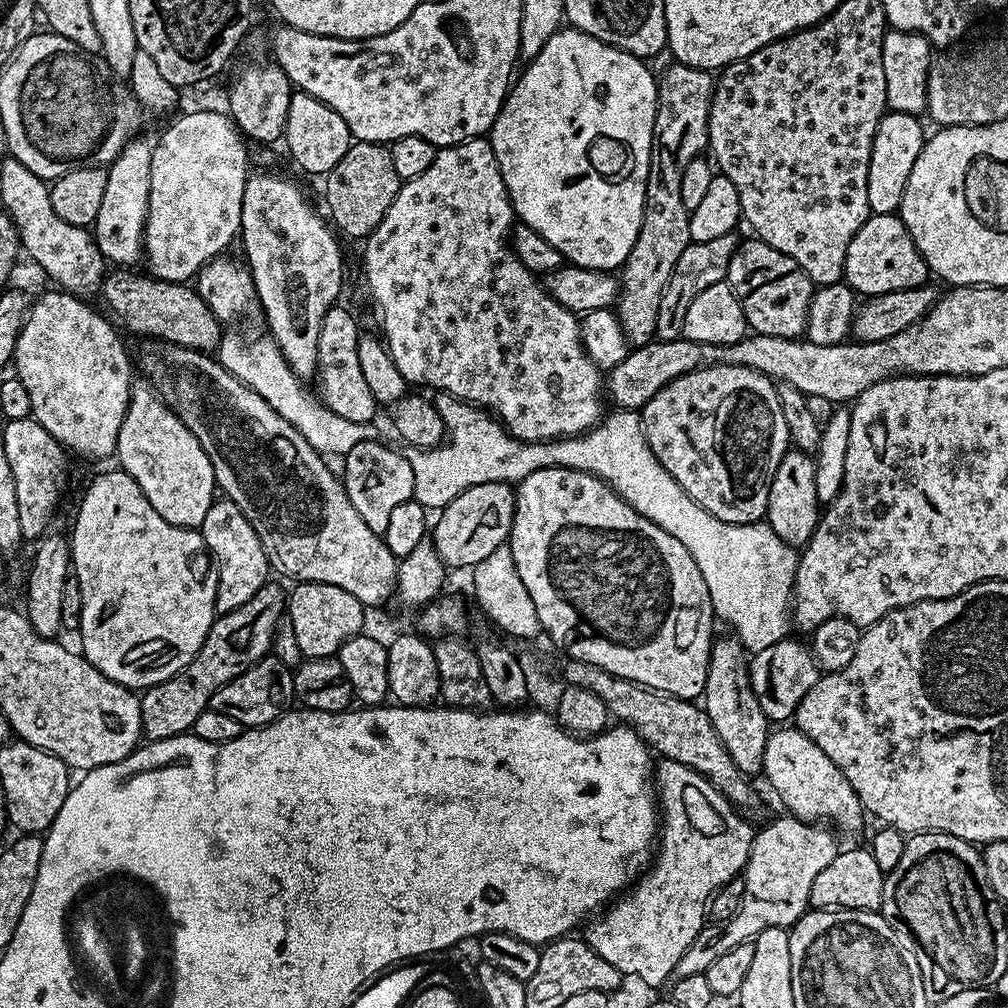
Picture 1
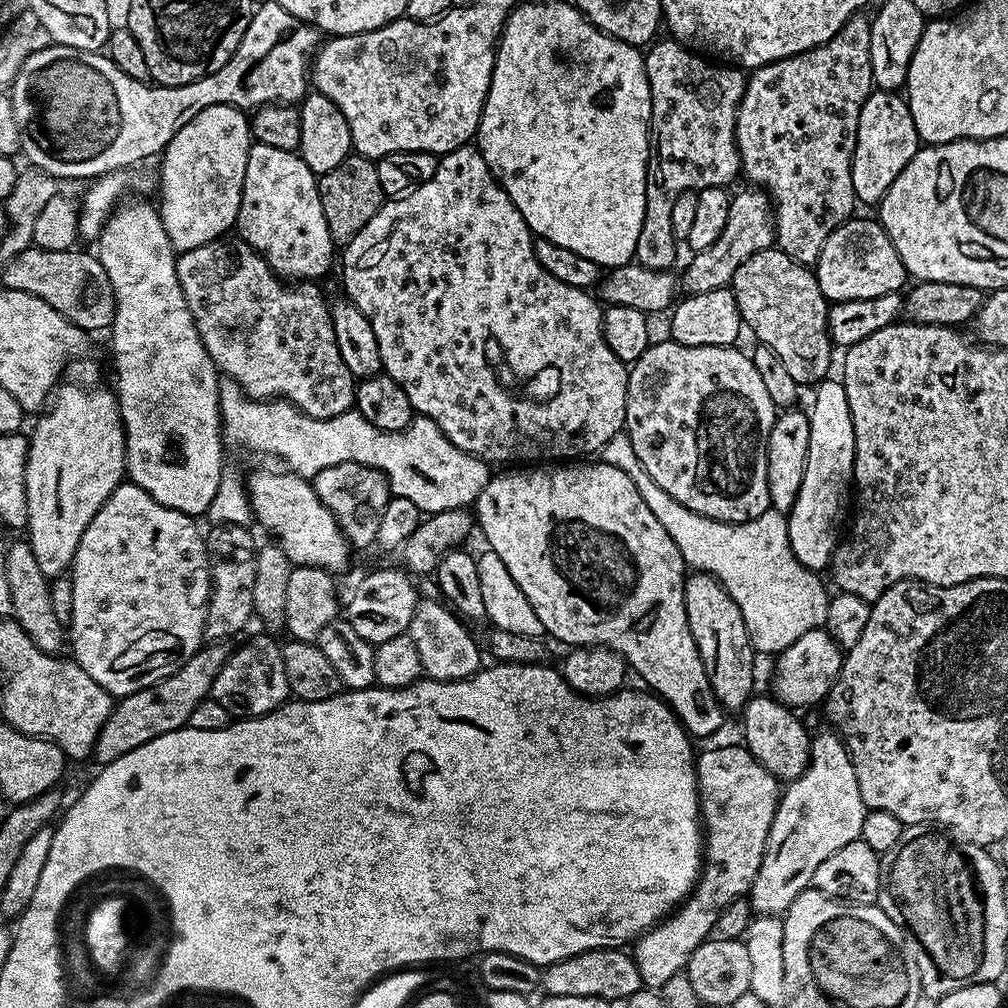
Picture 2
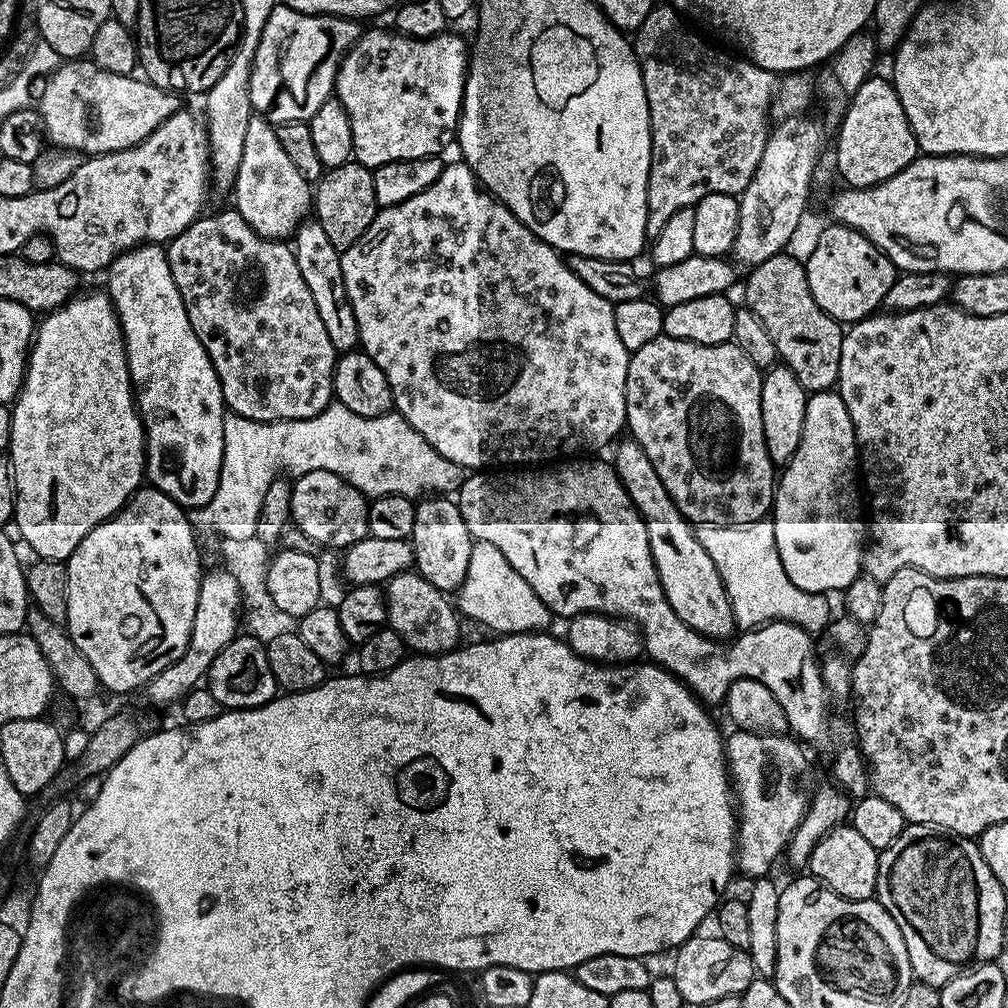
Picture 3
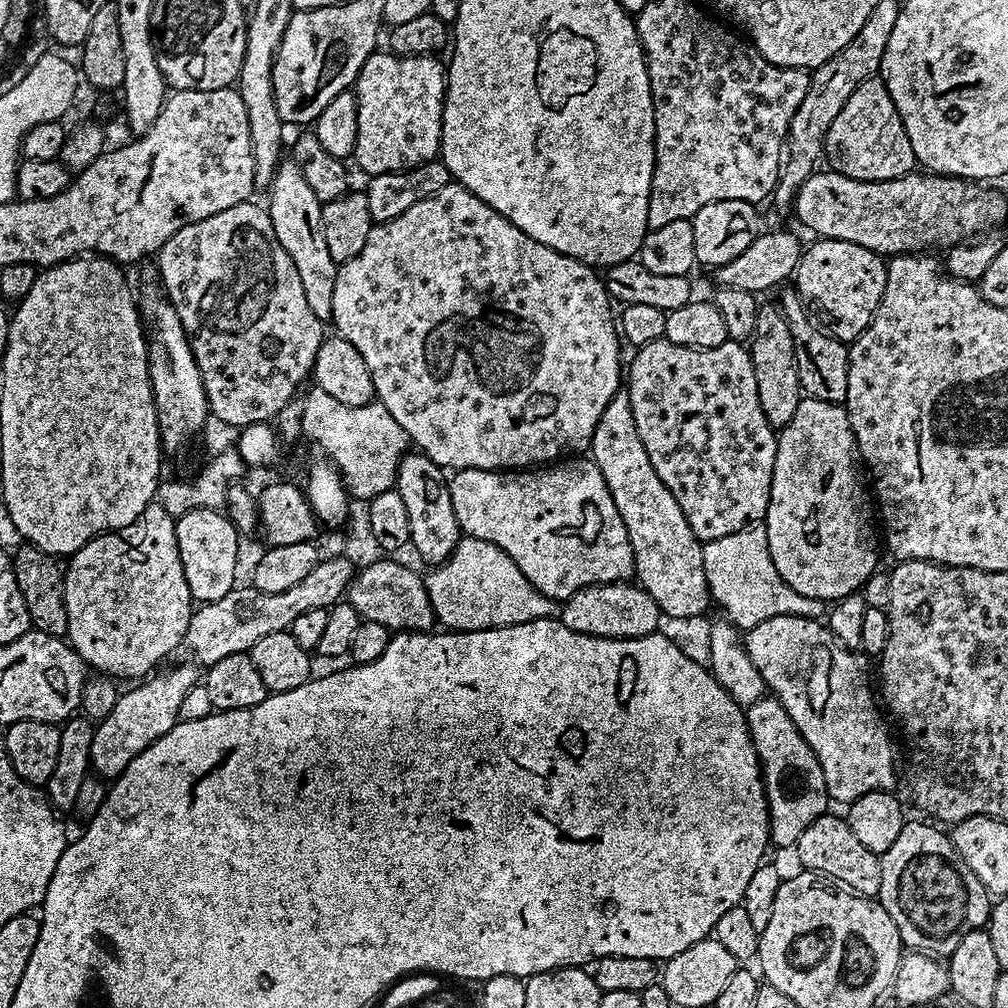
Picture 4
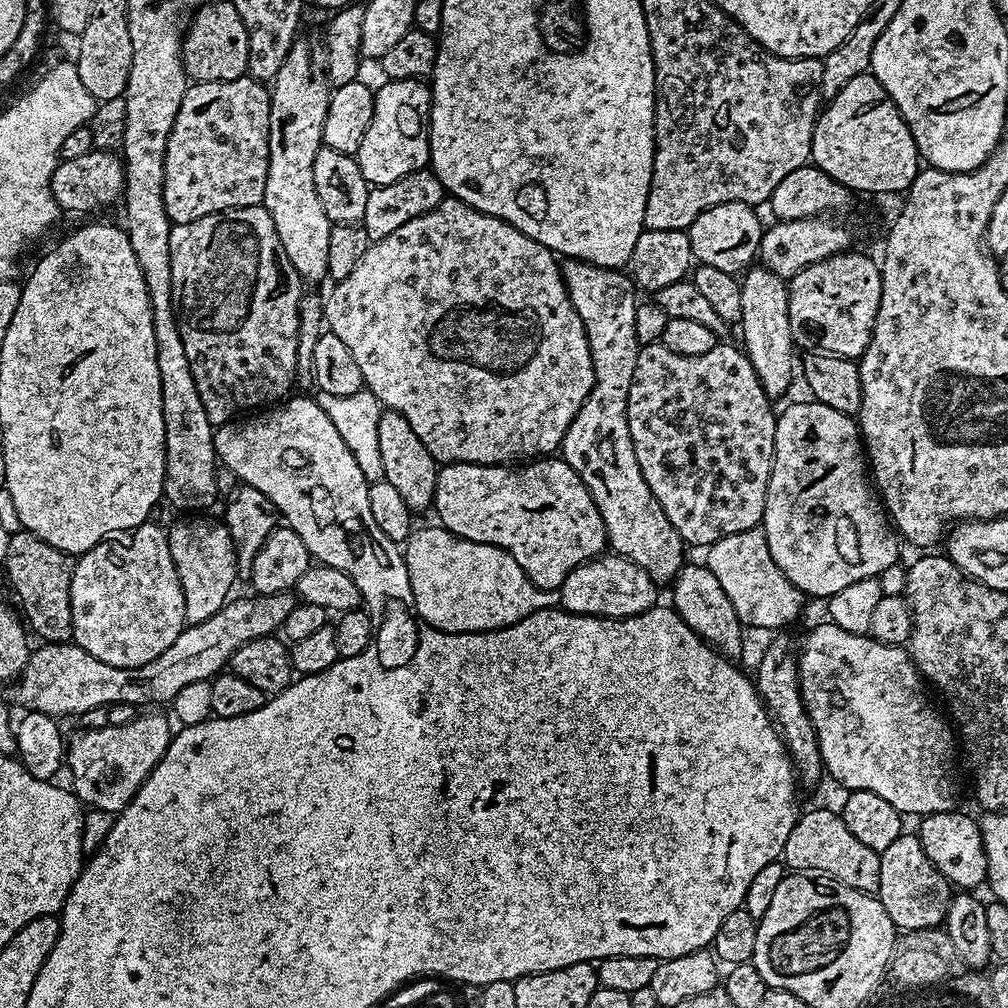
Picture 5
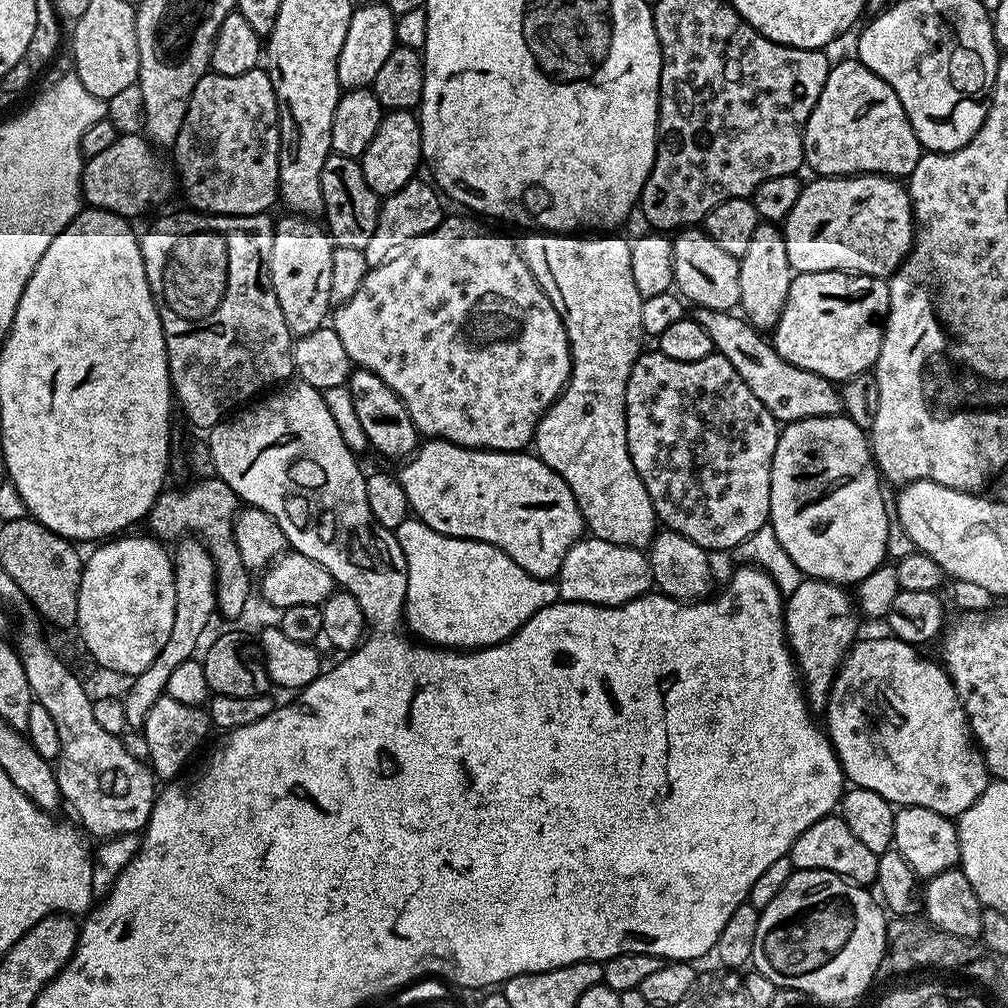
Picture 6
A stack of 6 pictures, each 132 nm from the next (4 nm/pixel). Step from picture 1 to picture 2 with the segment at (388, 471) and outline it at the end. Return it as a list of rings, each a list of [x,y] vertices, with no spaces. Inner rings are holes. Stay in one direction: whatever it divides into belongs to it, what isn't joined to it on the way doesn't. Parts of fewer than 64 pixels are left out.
[[[338,462],[338,466],[326,466],[326,470],[318,470],[318,474],[311,477],[310,483],[326,510],[336,516],[349,545],[357,550],[371,549],[376,543],[378,522],[382,522],[382,510],[386,510],[390,499],[388,477],[377,468],[365,464]]]

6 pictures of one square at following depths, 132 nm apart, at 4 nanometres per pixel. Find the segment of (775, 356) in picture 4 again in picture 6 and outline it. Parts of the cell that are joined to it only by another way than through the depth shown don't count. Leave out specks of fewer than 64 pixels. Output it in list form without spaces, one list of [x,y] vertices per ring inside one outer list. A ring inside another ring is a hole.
[[[762,222],[754,230],[754,238],[750,238],[750,246],[744,256],[739,257],[740,287],[739,311],[745,320],[757,330],[775,329],[778,318],[786,306],[786,298],[790,294],[792,277],[790,258],[786,258],[786,242],[784,233],[775,223]]]

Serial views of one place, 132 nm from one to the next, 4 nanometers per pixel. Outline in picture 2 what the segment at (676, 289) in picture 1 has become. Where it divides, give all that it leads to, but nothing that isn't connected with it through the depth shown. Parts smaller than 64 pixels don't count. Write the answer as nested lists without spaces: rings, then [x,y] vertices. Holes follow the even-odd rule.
[[[745,187],[745,192],[733,195],[730,199],[730,214],[726,218],[726,230],[718,234],[718,242],[701,252],[692,252],[692,261],[682,272],[682,288],[689,296],[702,294],[706,290],[718,290],[725,287],[726,272],[724,264],[735,266],[746,262],[754,254],[773,247],[776,238],[776,221],[774,219],[774,205],[767,192],[755,187]]]

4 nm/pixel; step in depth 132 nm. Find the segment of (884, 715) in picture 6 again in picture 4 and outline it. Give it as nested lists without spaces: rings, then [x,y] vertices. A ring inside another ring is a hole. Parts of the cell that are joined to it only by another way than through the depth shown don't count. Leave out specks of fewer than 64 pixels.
[[[775,616],[766,622],[758,622],[758,626],[747,629],[743,633],[742,639],[745,650],[750,654],[750,662],[754,662],[754,666],[758,666],[758,674],[762,674],[765,689],[775,696],[777,700],[780,700],[782,706],[786,706],[786,714],[790,714],[790,718],[794,718],[794,726],[798,726],[802,738],[806,738],[810,750],[814,750],[814,754],[822,766],[822,774],[826,778],[828,795],[833,801],[844,800],[843,802],[851,802],[867,792],[883,792],[895,789],[896,752],[892,749],[892,740],[888,737],[888,728],[884,725],[884,720],[880,717],[879,710],[876,709],[875,698],[872,697],[874,680],[873,677],[872,680],[868,677],[868,663],[870,663],[870,660],[867,655],[850,648],[845,648],[844,645],[839,644],[836,641],[836,636],[829,628],[821,623],[819,619],[810,616]]]

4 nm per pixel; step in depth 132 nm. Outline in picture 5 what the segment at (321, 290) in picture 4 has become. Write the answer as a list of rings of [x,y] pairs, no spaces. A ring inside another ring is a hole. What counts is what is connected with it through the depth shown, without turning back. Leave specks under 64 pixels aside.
[[[303,42],[292,45],[286,62],[282,62],[282,70],[278,70],[275,80],[270,84],[272,105],[270,106],[270,154],[268,155],[268,173],[266,174],[266,194],[263,208],[274,218],[274,230],[278,230],[278,238],[282,242],[282,250],[286,250],[286,258],[294,266],[301,281],[325,279],[328,276],[330,262],[330,230],[332,221],[326,218],[326,210],[322,210],[322,202],[318,202],[318,190],[314,190],[314,154],[324,143],[322,126],[326,122],[330,84],[325,73],[312,65],[312,56]]]

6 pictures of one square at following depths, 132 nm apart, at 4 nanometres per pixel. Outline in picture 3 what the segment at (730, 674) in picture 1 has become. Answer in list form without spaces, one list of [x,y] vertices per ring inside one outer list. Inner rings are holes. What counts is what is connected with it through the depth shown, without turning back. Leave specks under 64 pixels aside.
[[[624,439],[615,445],[616,474],[633,506],[640,511],[641,518],[646,522],[650,554],[658,570],[662,590],[670,606],[674,606],[674,614],[678,614],[686,626],[703,636],[708,636],[711,640],[727,641],[737,631],[736,619],[722,578],[718,574],[718,566],[714,566],[714,558],[702,550],[702,542],[698,542],[693,525],[678,510],[666,486],[662,486],[662,478],[658,478],[658,470],[654,470],[650,458],[646,458],[642,446],[638,446],[634,439]]]

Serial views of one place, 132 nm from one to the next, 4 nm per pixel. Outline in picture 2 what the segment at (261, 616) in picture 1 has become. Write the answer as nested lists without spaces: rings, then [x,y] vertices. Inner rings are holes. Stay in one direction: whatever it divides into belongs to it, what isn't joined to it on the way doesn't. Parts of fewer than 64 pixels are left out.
[[[205,643],[177,672],[170,674],[165,680],[146,686],[129,696],[119,697],[115,701],[110,718],[106,718],[96,739],[94,757],[96,756],[97,765],[114,762],[122,758],[122,754],[130,754],[130,750],[138,750],[138,746],[162,734],[170,734],[185,727],[190,714],[194,714],[194,706],[209,699],[214,678],[218,678],[218,670],[222,670],[229,655],[230,648],[227,643]]]

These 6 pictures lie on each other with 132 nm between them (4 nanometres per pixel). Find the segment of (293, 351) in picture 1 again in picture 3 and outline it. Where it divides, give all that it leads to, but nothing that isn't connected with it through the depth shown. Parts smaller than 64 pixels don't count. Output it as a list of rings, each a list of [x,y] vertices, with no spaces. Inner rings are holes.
[[[252,115],[246,126],[242,162],[238,162],[235,196],[234,211],[260,236],[281,242],[287,241],[295,233],[313,207],[313,185],[302,178],[294,162],[290,162],[278,142],[275,127],[262,116]]]

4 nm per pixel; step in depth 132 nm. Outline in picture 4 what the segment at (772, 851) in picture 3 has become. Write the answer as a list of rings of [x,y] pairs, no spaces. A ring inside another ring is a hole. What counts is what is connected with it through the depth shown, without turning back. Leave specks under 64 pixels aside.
[[[765,694],[758,702],[747,705],[746,715],[756,757],[760,759],[760,774],[764,777],[771,843],[791,849],[802,838],[802,830],[829,811],[830,797],[822,766],[798,726],[794,726],[794,718],[786,714],[786,706],[775,696]]]

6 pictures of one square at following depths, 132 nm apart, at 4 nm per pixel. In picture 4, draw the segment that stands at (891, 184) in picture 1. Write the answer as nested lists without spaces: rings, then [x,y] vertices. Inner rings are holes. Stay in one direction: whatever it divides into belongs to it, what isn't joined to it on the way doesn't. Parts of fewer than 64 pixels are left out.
[[[883,79],[862,82],[854,94],[850,94],[826,134],[824,156],[835,171],[855,180],[893,180],[909,175],[917,167],[914,150],[910,150],[910,138],[906,138],[902,118]]]

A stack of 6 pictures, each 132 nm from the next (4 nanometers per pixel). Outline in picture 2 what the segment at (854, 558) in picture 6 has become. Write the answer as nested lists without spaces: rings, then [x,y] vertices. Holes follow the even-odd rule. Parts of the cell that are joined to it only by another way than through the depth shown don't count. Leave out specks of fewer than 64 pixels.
[[[825,378],[815,385],[816,397],[808,412],[810,422],[810,446],[802,478],[802,490],[791,512],[787,513],[790,546],[802,562],[813,570],[827,569],[832,562],[832,553],[838,543],[836,519],[844,507],[849,507],[854,492],[852,471],[856,461],[856,435],[850,418],[850,402],[839,379]]]

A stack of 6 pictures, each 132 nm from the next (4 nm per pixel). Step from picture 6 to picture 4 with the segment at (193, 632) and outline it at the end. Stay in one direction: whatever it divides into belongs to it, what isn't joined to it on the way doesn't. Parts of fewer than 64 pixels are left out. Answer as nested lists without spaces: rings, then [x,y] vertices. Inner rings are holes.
[[[215,508],[190,510],[175,521],[179,557],[193,601],[201,604],[224,598],[237,583],[238,552],[242,543],[239,532],[226,514]]]

